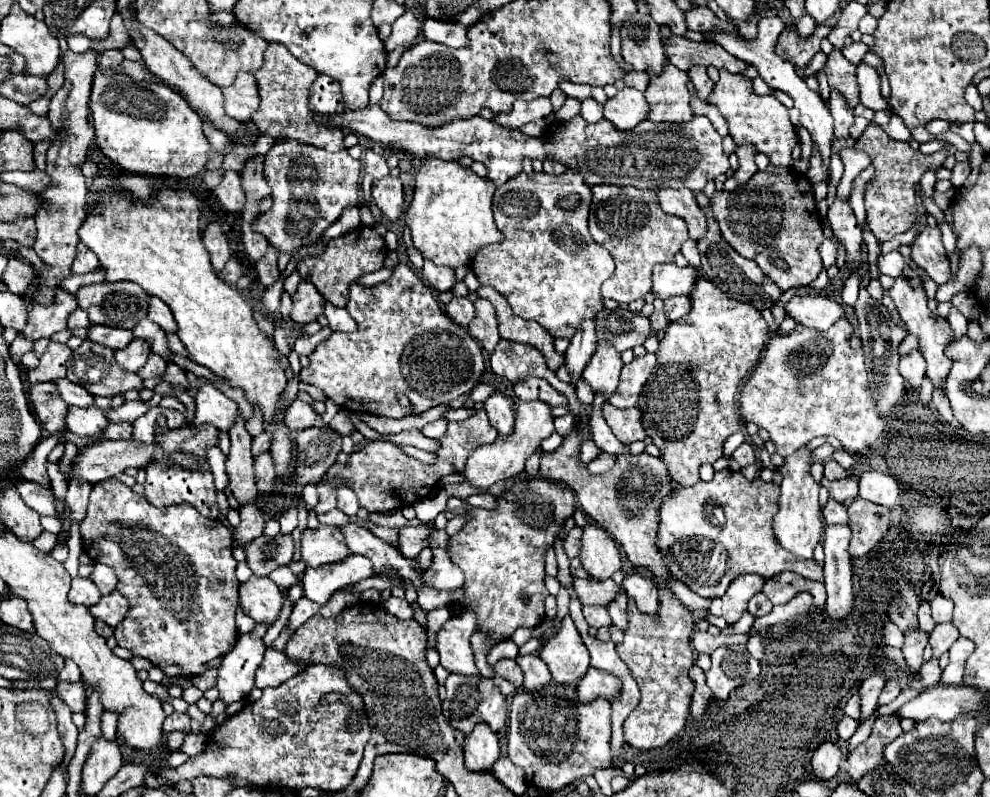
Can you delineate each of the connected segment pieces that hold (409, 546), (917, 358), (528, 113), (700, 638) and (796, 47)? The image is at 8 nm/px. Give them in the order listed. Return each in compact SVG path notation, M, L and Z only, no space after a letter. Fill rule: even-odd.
M402 527L398 549L406 559L414 559L424 547L430 547L430 527Z
M916 349L910 351L908 355L904 355L900 359L900 365L898 365L900 375L908 381L908 385L914 391L920 389L920 383L924 379L924 369L926 369L926 361L922 361L922 353L918 353Z
M540 97L540 99L534 99L534 101L514 101L514 109L510 113L500 113L494 117L494 121L502 127L508 127L508 129L518 129L526 123L532 123L536 119L544 119L552 113L552 105L550 105L550 99L546 97Z
M694 633L692 635L692 647L694 647L696 653L708 653L710 655L720 645L730 645L730 643L744 645L746 639L748 639L748 633L744 633L744 635L730 635L730 637L726 637L722 633L718 637L712 637L710 633Z
M822 25L822 27L816 27L814 35L806 41L802 41L798 37L796 31L784 31L778 39L778 45L776 45L776 53L780 57L788 57L794 67L806 67L808 61L820 51L820 41L832 31L832 27L828 25Z

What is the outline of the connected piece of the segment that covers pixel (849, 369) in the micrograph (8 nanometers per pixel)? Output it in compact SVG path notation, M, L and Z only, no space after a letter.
M842 317L826 333L798 325L794 333L770 339L766 355L740 391L740 411L746 421L770 433L778 455L788 457L820 435L836 437L848 453L852 441L880 437L880 413L870 397L864 351L848 345L852 333L850 321Z

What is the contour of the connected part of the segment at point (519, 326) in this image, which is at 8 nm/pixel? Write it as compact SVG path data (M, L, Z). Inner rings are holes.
M480 287L478 297L488 299L494 305L496 319L498 319L498 331L502 339L524 343L524 345L534 345L544 355L550 371L558 371L564 365L564 355L554 349L554 337L550 337L550 333L546 333L546 329L542 329L538 323L516 317L508 301L496 289Z

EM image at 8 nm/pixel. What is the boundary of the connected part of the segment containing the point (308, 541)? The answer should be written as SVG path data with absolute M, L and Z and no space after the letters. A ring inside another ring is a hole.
M320 525L318 529L306 529L302 533L302 559L308 567L338 563L348 555L352 553L342 537L342 531L334 525Z

